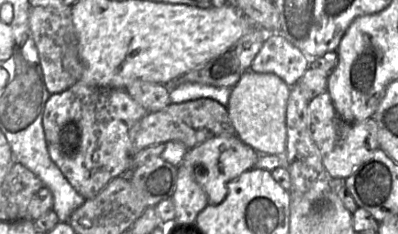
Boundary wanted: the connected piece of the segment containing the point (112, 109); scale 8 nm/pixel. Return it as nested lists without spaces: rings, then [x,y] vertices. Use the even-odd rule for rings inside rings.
[[[78,80],[66,90],[50,94],[44,105],[42,125],[49,156],[82,197],[93,198],[113,178],[129,174],[133,167],[132,141],[138,122],[147,113],[125,89],[90,86]]]

